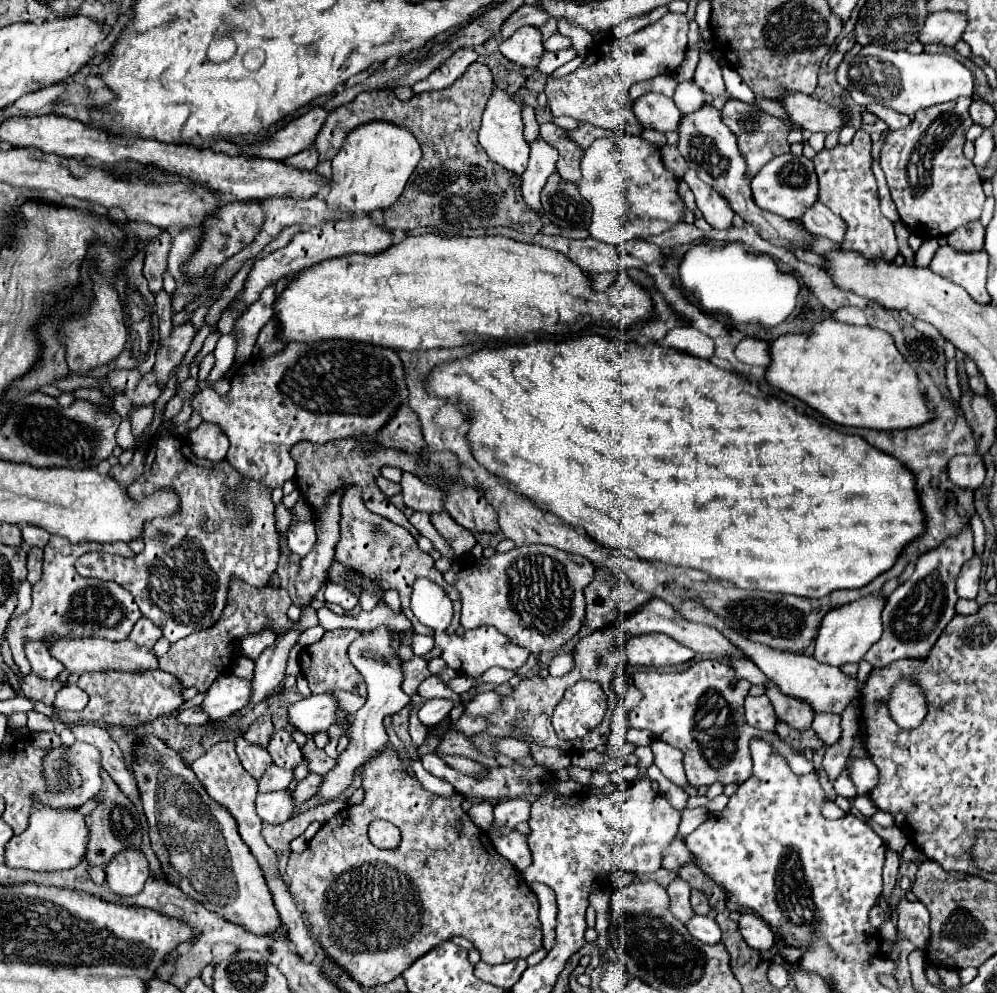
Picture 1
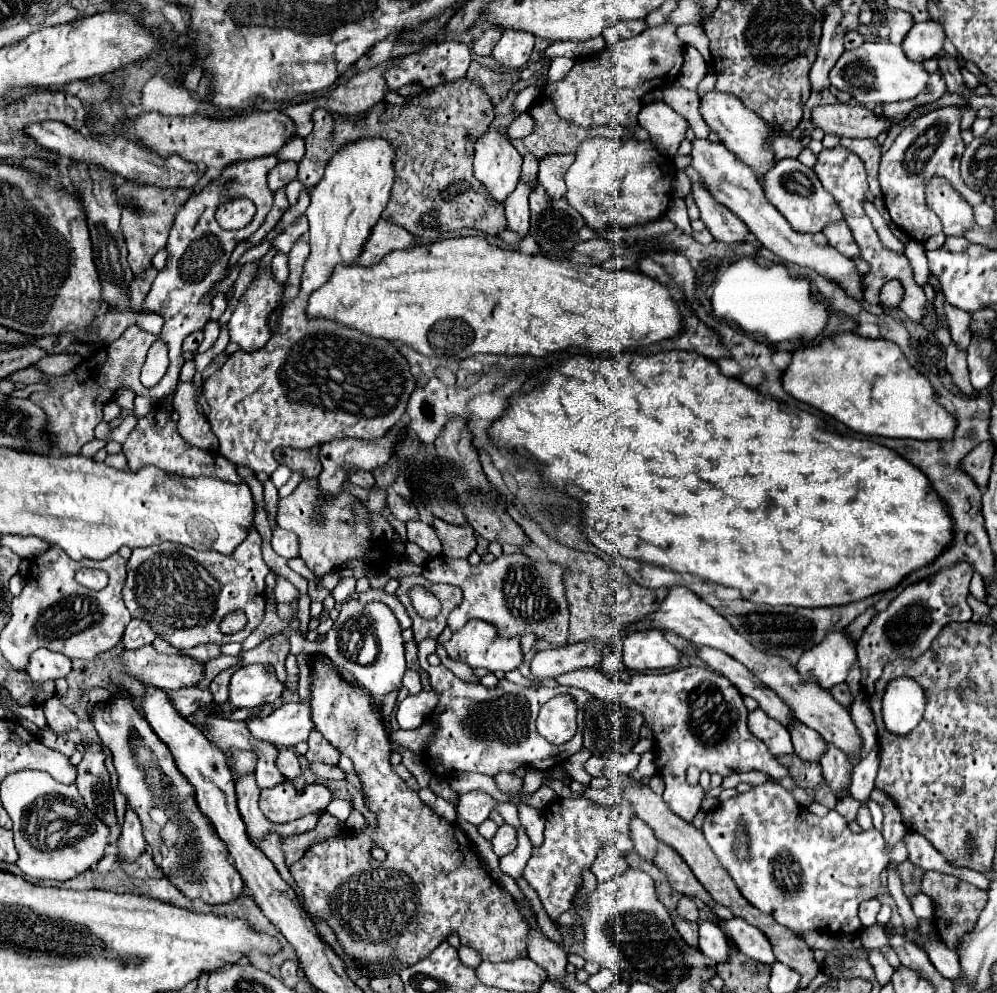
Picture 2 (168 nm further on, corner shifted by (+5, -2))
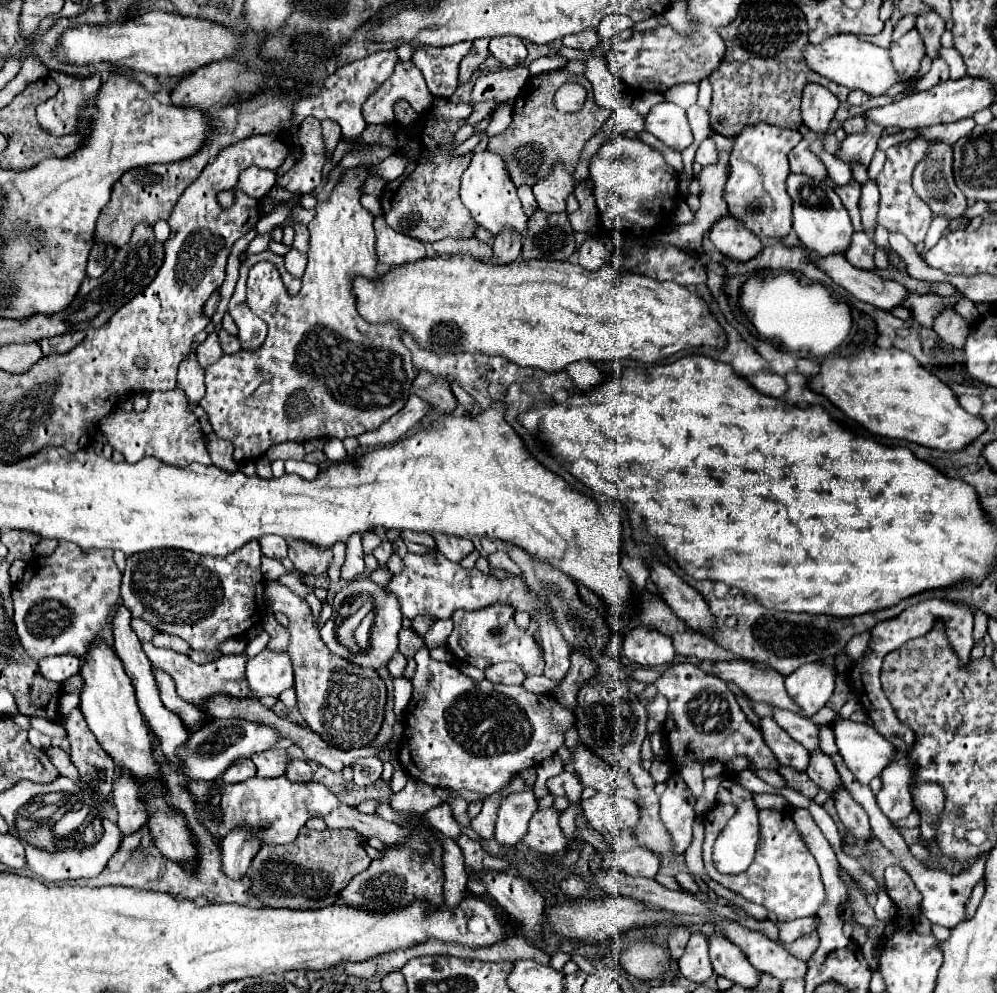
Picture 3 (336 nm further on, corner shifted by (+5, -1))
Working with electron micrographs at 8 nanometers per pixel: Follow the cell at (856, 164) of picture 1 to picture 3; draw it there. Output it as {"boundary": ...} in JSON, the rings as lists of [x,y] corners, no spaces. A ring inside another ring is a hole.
{"boundary":[[[867,125],[865,133],[859,135],[847,135],[837,149],[837,159],[845,161],[847,165],[865,165],[869,167],[873,153],[877,149],[877,137],[883,133],[877,125]]]}

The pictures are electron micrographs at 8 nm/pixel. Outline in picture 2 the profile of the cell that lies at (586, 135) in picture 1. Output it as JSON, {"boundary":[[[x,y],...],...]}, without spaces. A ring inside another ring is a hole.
{"boundary":[[[539,96],[531,108],[527,110],[529,116],[535,120],[535,130],[531,134],[527,134],[525,138],[513,140],[515,150],[525,156],[525,154],[533,154],[535,158],[545,158],[549,154],[567,154],[567,152],[575,152],[577,146],[583,140],[595,138],[595,136],[607,136],[607,138],[629,138],[629,134],[625,130],[621,130],[619,126],[597,126],[597,128],[581,128],[581,126],[573,126],[569,120],[561,118],[555,110],[553,110],[553,102],[549,102],[549,98]]]}

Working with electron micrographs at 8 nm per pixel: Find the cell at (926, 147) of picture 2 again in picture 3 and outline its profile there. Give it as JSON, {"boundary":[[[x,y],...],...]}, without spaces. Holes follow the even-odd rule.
{"boundary":[[[921,135],[903,141],[899,145],[889,147],[887,153],[887,161],[883,171],[877,177],[877,185],[879,185],[879,193],[881,193],[881,201],[879,201],[879,215],[877,215],[877,223],[883,225],[887,231],[899,231],[903,233],[911,243],[921,243],[927,235],[927,229],[931,225],[931,211],[929,205],[925,205],[921,201],[921,197],[917,197],[917,193],[911,187],[911,175],[915,165],[929,153],[929,147],[933,145],[931,139],[925,139]]]}

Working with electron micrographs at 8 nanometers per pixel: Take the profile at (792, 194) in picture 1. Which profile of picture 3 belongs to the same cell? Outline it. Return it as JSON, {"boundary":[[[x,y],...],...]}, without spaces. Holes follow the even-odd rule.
{"boundary":[[[789,173],[787,193],[793,199],[793,231],[799,235],[801,243],[821,257],[829,253],[845,253],[849,247],[849,237],[853,235],[853,225],[839,195],[823,181],[799,173]]]}

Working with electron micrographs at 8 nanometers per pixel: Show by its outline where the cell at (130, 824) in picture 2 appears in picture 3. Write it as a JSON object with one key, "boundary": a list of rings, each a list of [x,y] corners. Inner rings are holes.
{"boundary":[[[121,769],[121,779],[113,783],[111,799],[119,813],[117,825],[121,833],[131,835],[147,823],[145,805],[141,803],[141,795],[139,795],[139,783],[133,779],[133,775],[127,769]]]}

